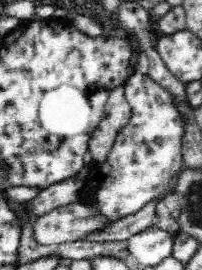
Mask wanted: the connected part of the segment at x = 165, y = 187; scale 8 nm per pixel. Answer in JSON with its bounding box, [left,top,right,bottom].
[87,71,186,221]

